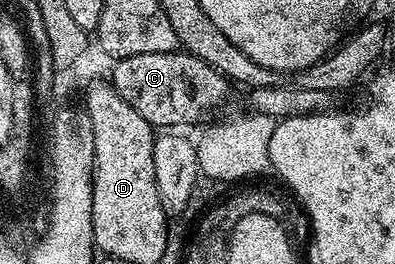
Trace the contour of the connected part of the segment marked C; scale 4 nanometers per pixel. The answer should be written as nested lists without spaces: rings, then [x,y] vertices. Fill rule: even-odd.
[[[182,49],[173,52],[145,52],[141,56],[120,58],[114,63],[110,83],[121,96],[121,100],[125,100],[125,104],[129,104],[129,108],[133,108],[140,116],[145,116],[145,120],[153,128],[187,128],[183,126],[190,122],[199,122],[218,106],[225,105],[227,93],[233,89],[232,83],[205,60]]]

